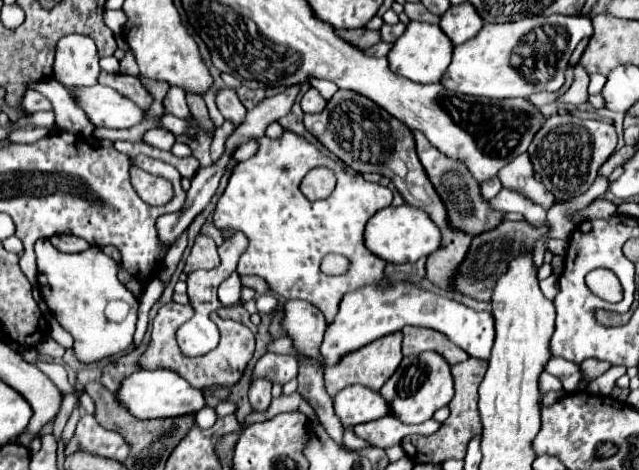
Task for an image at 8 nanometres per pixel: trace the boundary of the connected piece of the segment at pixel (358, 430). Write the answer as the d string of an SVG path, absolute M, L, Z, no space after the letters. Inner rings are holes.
M385 415L381 419L375 419L375 421L369 421L369 423L361 423L357 427L353 427L355 435L365 439L371 447L377 447L377 449L389 449L393 445L399 445L403 437L407 435L415 435L415 433L421 433L421 435L431 435L439 429L441 423L429 419L425 423L419 423L419 425L405 425L401 421L395 421L393 415Z

